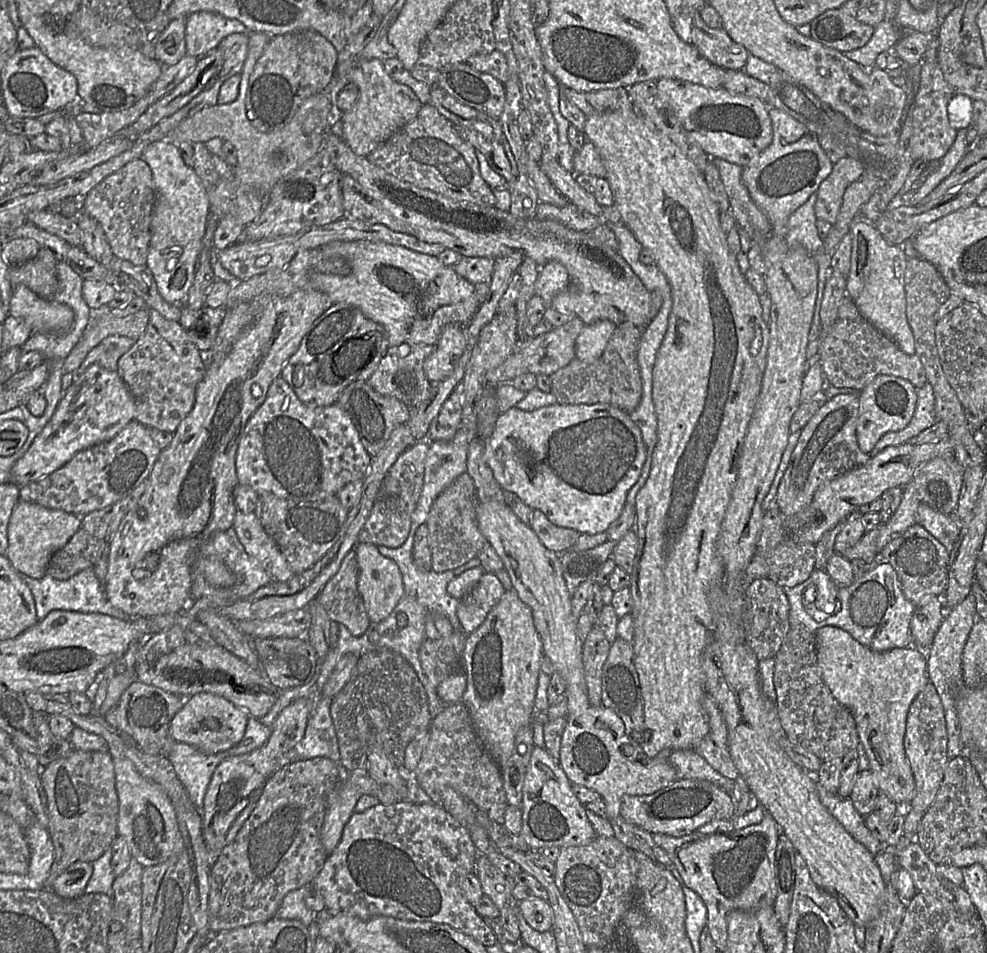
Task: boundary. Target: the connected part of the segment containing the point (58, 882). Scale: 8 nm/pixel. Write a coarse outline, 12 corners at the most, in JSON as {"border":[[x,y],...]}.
{"border":[[76,862],[54,880],[64,898],[83,895],[93,862]]}

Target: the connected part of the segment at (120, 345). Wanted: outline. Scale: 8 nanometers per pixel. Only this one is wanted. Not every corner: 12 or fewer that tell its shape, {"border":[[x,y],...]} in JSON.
{"border":[[121,335],[105,338],[71,373],[76,379],[95,363],[116,370],[135,341]]}

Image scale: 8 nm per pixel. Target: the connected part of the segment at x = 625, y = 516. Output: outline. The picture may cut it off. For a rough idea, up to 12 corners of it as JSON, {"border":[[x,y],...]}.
{"border":[[648,455],[639,480],[627,494],[620,516],[604,531],[618,542],[634,528],[635,496],[647,480]]}

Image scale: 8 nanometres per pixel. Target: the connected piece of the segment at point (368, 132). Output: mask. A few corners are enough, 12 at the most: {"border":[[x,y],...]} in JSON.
{"border":[[353,60],[342,138],[367,156],[424,104],[382,60]]}

